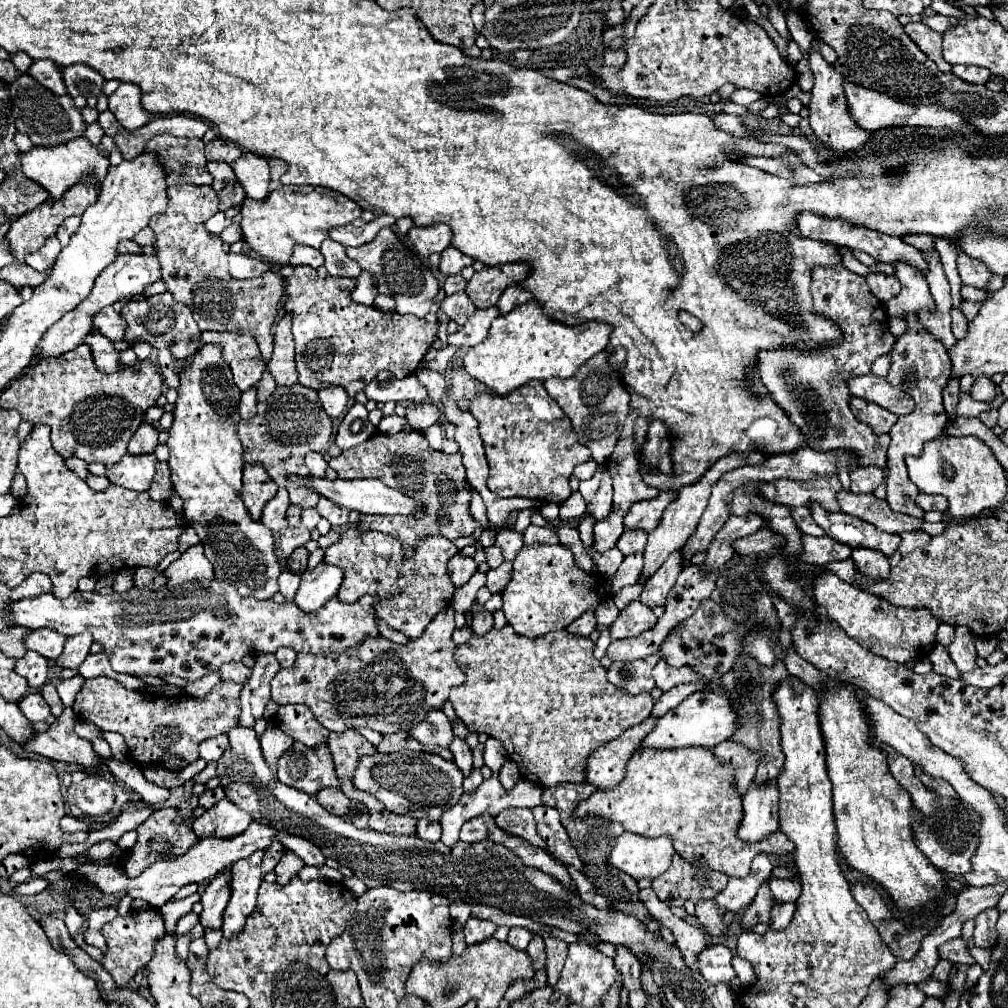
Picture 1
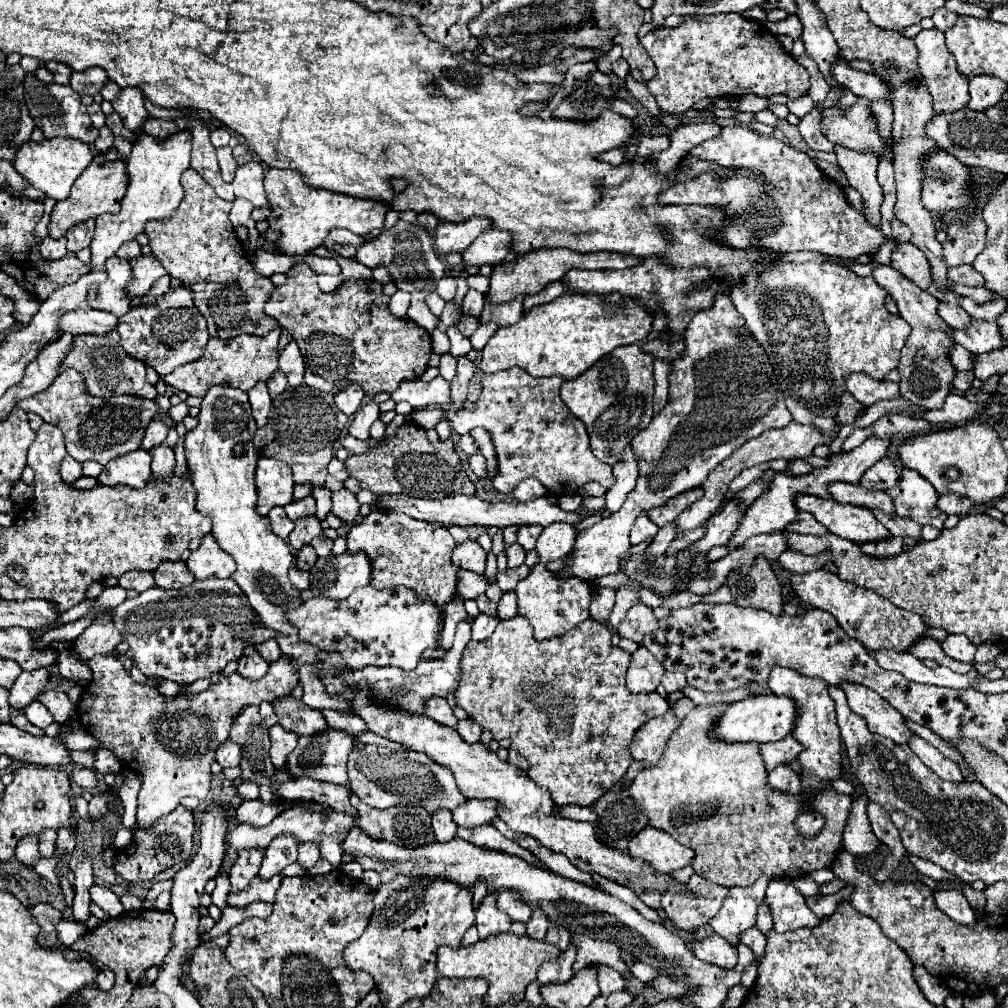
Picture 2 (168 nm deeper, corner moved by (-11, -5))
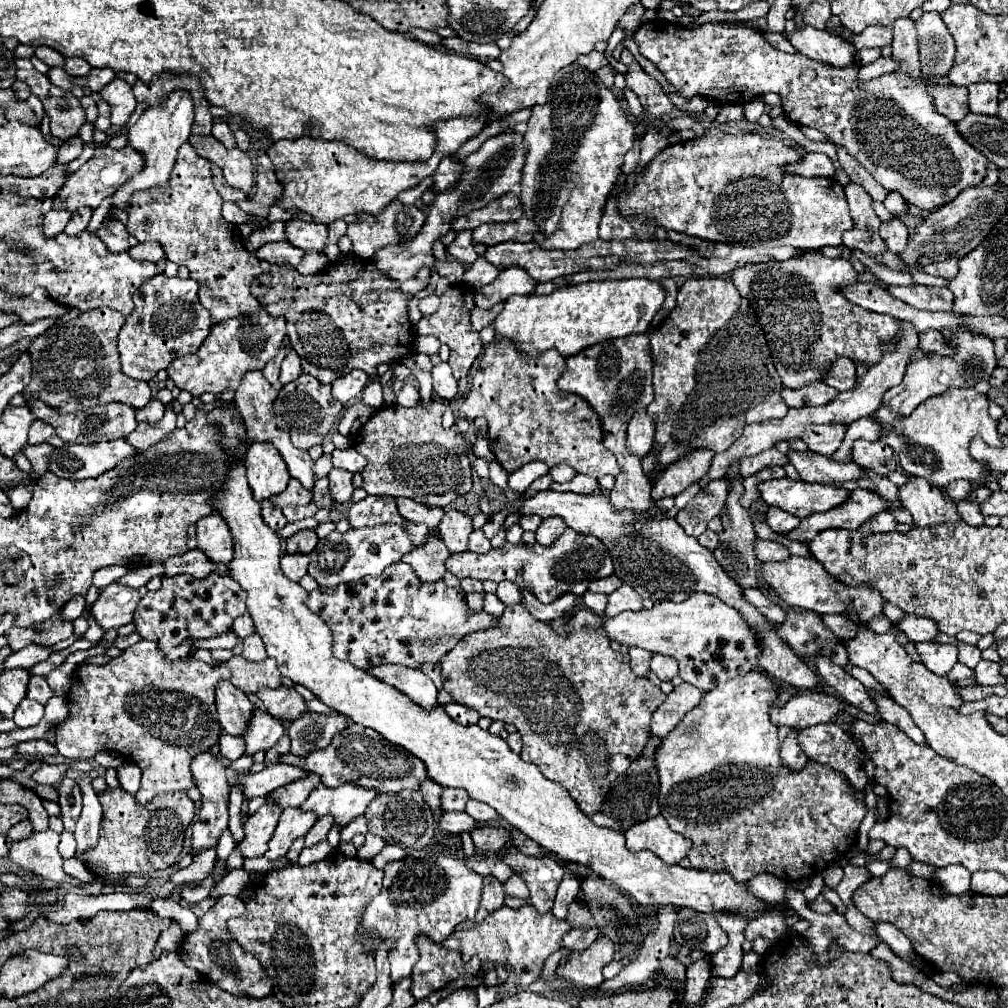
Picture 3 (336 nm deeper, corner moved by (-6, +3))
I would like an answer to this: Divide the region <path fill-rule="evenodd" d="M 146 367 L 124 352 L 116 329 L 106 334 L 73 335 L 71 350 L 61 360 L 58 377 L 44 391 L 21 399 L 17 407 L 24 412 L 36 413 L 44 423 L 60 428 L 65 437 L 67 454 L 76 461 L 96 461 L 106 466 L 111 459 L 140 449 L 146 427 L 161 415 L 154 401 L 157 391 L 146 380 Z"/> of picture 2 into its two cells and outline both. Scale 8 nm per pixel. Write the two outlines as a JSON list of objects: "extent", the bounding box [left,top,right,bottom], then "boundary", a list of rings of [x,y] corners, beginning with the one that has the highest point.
[{"extent":[59,329,157,400],"boundary":[[[116,329],[109,330],[106,334],[81,334],[73,335],[71,350],[62,358],[59,373],[72,368],[80,373],[84,379],[85,392],[89,396],[111,398],[117,396],[140,397],[144,400],[154,400],[157,391],[154,385],[146,380],[146,365],[129,357],[120,344],[119,334]]]},{"extent":[17,368,161,466],"boundary":[[[72,368],[59,373],[44,391],[21,399],[17,407],[24,412],[36,413],[44,423],[60,428],[65,437],[67,454],[76,461],[96,461],[102,466],[106,466],[113,458],[140,449],[146,427],[161,415],[154,400],[133,396],[108,399],[89,396],[88,392],[85,392],[81,374]]]}]

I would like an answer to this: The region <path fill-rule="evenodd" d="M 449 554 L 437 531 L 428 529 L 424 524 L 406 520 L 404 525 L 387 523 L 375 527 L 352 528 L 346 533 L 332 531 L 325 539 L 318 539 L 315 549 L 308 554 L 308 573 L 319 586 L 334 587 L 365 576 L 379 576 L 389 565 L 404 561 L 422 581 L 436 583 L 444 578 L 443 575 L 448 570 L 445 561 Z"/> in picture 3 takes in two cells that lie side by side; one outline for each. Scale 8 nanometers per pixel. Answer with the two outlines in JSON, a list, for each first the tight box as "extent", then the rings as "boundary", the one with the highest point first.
[{"extent":[308,520,437,587],"boundary":[[[409,520],[404,525],[387,523],[375,527],[352,528],[346,533],[335,530],[325,539],[318,539],[315,549],[308,554],[308,573],[321,587],[351,583],[365,576],[379,576],[386,567],[402,562],[410,549],[421,545],[436,533],[437,531],[428,529],[424,524]]]},{"extent":[403,534,449,583],"boundary":[[[438,534],[429,536],[424,543],[410,549],[403,558],[422,581],[436,583],[445,575],[445,561],[449,558],[449,550]]]}]

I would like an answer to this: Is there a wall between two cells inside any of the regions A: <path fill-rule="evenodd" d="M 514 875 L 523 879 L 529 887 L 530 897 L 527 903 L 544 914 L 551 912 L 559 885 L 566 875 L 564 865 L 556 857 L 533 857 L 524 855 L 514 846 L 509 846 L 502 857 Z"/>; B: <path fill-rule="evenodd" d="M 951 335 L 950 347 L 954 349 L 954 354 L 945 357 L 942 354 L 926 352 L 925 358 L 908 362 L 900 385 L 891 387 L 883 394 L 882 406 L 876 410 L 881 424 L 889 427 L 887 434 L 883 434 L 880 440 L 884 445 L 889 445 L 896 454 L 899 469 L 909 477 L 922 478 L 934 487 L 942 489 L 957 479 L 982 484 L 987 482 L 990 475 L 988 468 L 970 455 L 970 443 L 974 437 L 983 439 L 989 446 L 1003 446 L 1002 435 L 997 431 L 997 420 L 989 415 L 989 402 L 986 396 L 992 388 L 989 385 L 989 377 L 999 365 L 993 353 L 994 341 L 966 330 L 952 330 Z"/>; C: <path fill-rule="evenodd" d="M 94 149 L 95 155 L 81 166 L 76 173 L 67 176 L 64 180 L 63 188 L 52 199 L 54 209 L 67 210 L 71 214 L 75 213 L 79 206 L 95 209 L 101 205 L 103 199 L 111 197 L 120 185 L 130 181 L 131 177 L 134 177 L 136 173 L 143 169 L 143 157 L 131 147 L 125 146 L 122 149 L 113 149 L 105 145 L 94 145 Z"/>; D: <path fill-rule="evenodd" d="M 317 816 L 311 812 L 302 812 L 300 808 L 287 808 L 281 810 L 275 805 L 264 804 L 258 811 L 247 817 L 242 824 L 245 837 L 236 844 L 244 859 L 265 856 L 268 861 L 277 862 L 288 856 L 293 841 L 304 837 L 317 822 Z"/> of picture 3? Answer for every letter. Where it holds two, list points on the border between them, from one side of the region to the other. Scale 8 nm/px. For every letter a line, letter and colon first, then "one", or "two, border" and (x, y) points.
A: one
B: two, border (985, 394), (972, 388), (951, 387), (921, 402), (906, 416), (898, 416), (882, 406)
C: one
D: two, border (282, 810), (267, 843), (264, 855)

